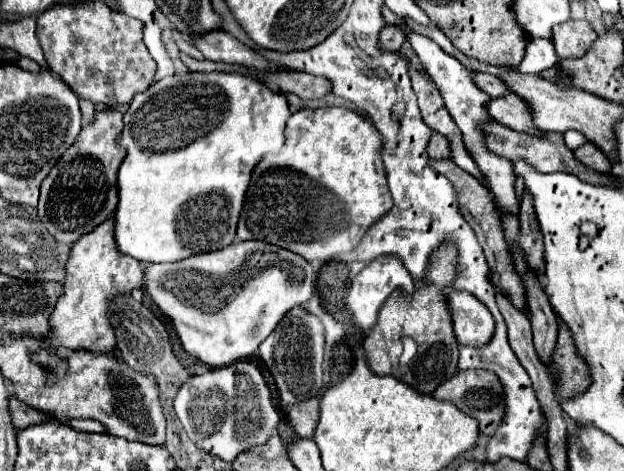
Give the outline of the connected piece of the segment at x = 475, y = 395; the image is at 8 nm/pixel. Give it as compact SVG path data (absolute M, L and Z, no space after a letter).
M485 369L461 371L455 377L451 377L449 381L445 381L441 387L437 387L433 397L439 401L451 401L463 413L477 419L481 435L493 435L497 425L503 419L503 413L501 413L503 411L503 387L499 383L499 377L493 371L485 371Z

